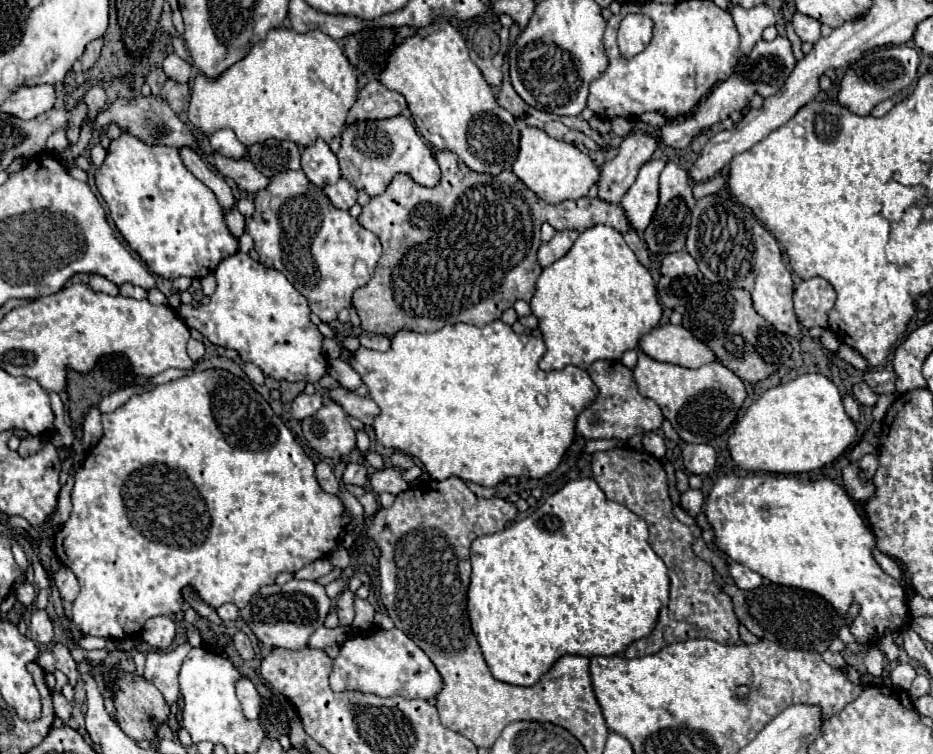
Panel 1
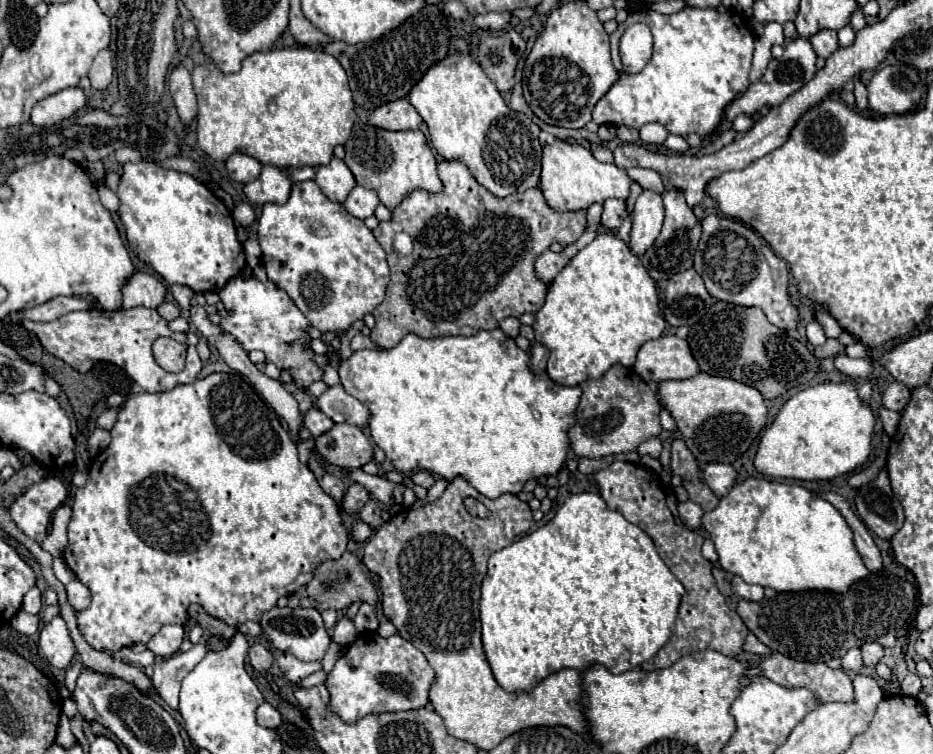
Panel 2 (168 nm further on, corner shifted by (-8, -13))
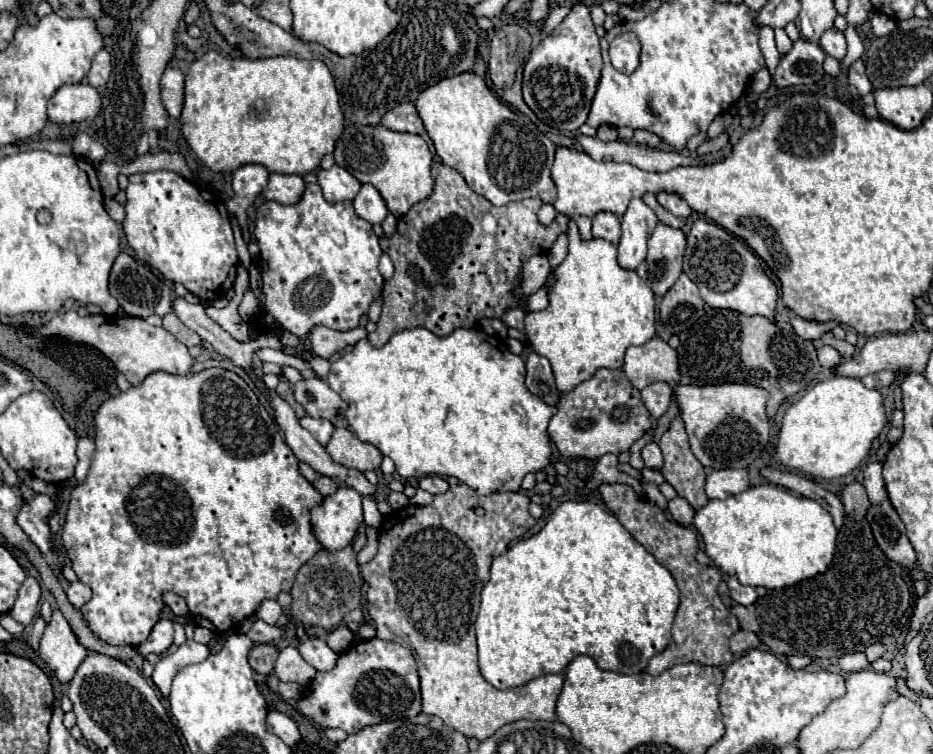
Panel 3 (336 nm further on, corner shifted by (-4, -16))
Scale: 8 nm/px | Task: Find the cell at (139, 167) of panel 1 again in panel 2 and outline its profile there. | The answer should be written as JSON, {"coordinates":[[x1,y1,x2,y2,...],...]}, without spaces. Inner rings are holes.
{"coordinates":[[148,161,126,163,116,195,120,199,118,215,124,223,130,249,138,255,140,261,158,271,168,283,188,285,194,293,218,293,232,277,238,277,242,267,246,265,244,249,236,235,236,225,230,215,230,209,192,175,162,169]]}

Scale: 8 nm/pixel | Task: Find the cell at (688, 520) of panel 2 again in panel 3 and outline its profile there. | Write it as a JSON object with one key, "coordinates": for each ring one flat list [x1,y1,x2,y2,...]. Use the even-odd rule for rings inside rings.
{"coordinates":[[674,498,668,502,668,510,672,514,672,518,682,524,682,526,692,526,692,520,694,520,694,514,696,510,684,500,684,498]]}

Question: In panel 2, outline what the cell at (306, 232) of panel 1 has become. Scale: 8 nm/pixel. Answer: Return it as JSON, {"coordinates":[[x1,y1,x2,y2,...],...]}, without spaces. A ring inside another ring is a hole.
{"coordinates":[[316,181,294,183,290,199,284,205,264,205,258,219,258,243,262,247,262,259,268,279,284,289,294,305,304,313,310,327,322,333,346,331,354,321,364,319,366,313,372,313,384,299,390,271,382,245,376,241,374,233,364,225,362,219,352,217,342,203,330,201,320,191]]}

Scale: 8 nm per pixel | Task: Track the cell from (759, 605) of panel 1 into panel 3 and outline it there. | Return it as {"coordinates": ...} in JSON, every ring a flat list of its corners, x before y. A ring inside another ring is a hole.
{"coordinates":[[852,482,842,492,842,502,846,510,844,528,838,532,838,550,832,566,826,574,804,580,796,586,784,590,772,590,766,596,758,598,752,606,734,606,732,612,742,624,742,630,754,632,776,656,810,656,810,658,840,658,848,652,864,652,874,642,890,638,900,626,902,616,910,610,910,588,902,578,902,566,892,562,876,544,872,530,864,518,870,500,866,488,860,482]]}

